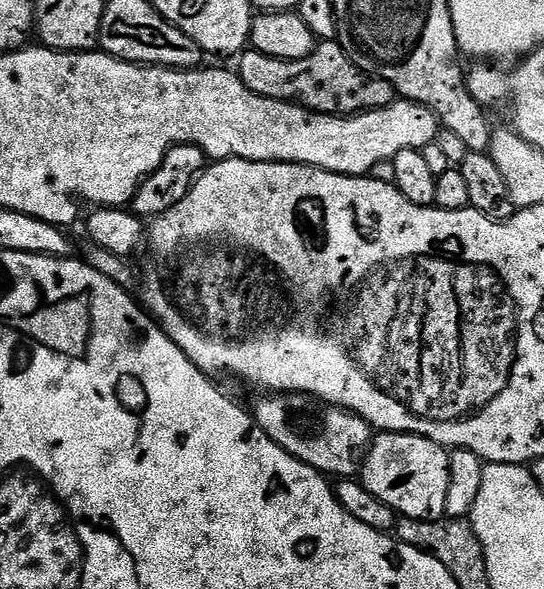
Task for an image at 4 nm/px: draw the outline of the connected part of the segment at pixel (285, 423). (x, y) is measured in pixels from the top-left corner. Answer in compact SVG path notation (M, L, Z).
M280 393L260 398L255 409L252 409L253 418L286 453L328 477L352 477L363 467L368 444L374 438L373 428L368 426L366 420L343 407L322 403L310 395Z

